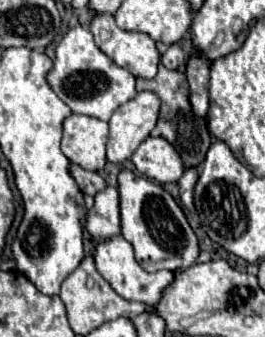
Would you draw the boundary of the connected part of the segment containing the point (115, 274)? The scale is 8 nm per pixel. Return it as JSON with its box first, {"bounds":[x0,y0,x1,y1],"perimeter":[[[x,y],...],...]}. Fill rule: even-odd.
{"bounds":[96,237,174,306],"perimeter":[[[114,237],[114,239],[110,239],[106,243],[100,243],[96,247],[96,267],[98,267],[102,277],[110,283],[114,291],[122,298],[132,302],[146,303],[150,306],[154,306],[160,301],[160,297],[166,289],[166,283],[170,283],[170,279],[174,275],[172,271],[158,271],[158,273],[144,271],[138,265],[138,261],[134,259],[134,247],[124,237]]]}

